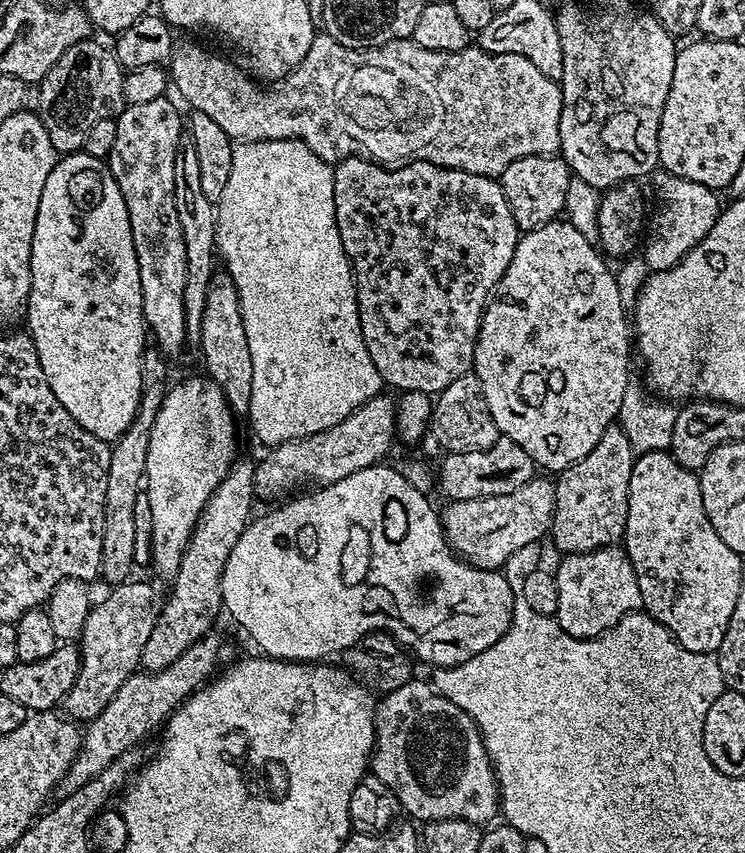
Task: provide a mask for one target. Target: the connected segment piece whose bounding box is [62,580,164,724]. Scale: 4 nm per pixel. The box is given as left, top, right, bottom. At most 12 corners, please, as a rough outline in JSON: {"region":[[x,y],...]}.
{"region":[[115,585],[80,639],[78,690],[63,711],[86,724],[139,669],[161,613],[154,585]]}

